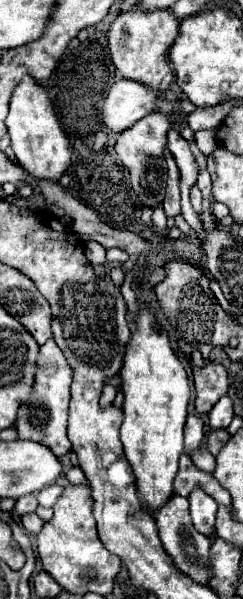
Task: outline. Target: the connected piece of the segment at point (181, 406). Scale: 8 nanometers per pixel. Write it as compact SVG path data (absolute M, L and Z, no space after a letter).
M148 308L140 310L120 376L124 382L124 424L120 428L120 440L136 476L140 506L156 514L156 508L166 504L168 496L174 494L178 458L184 452L182 428L188 414L190 384L180 358L170 348L168 336L156 328L154 314Z

